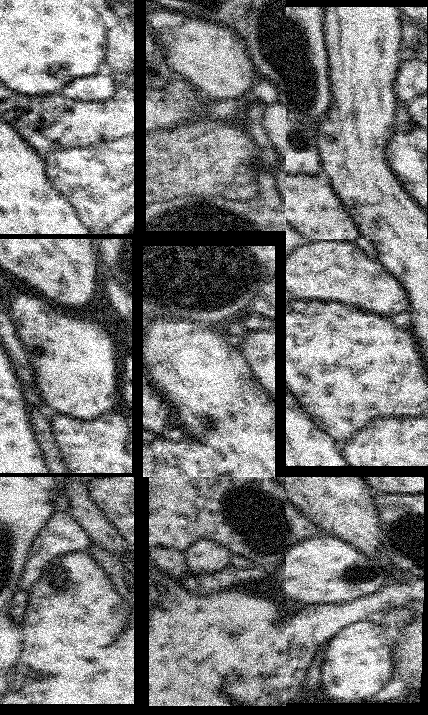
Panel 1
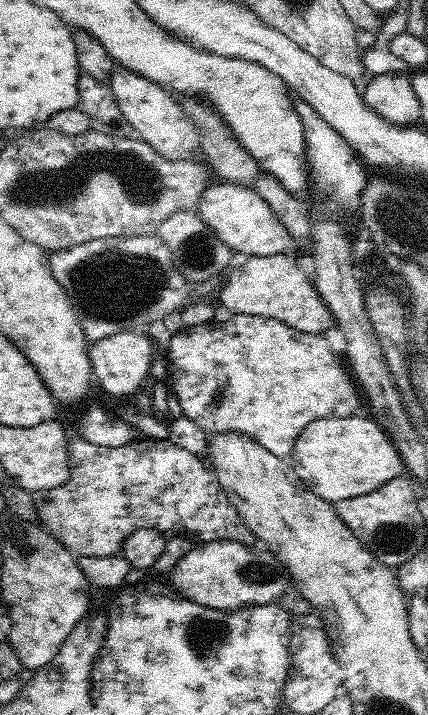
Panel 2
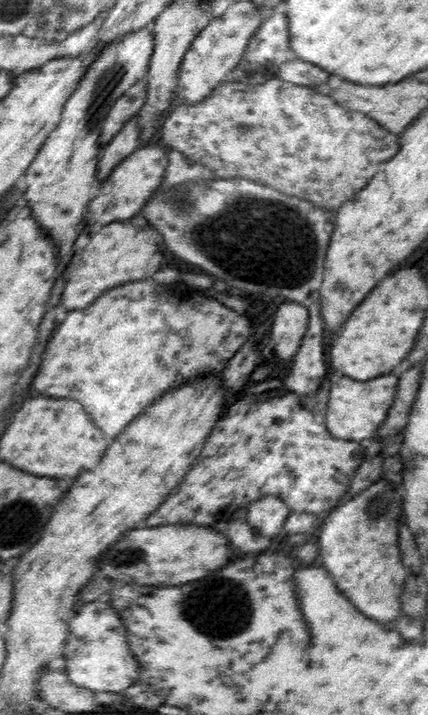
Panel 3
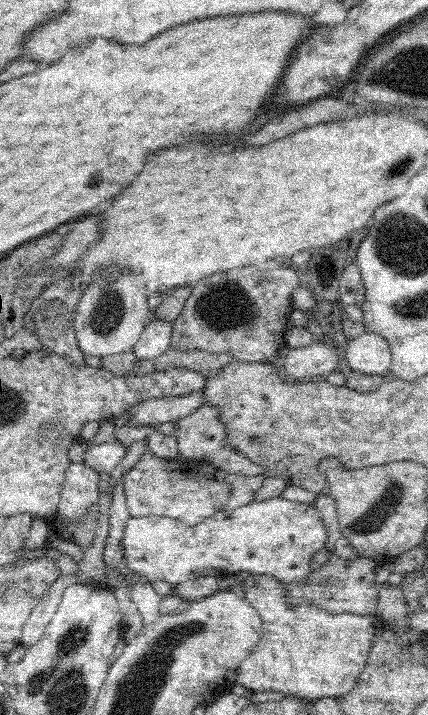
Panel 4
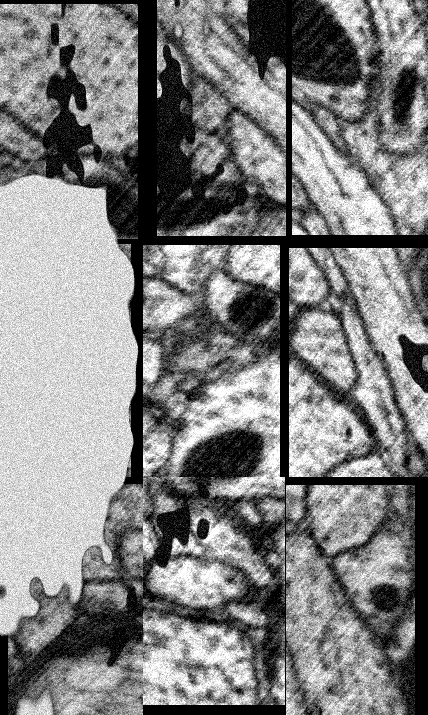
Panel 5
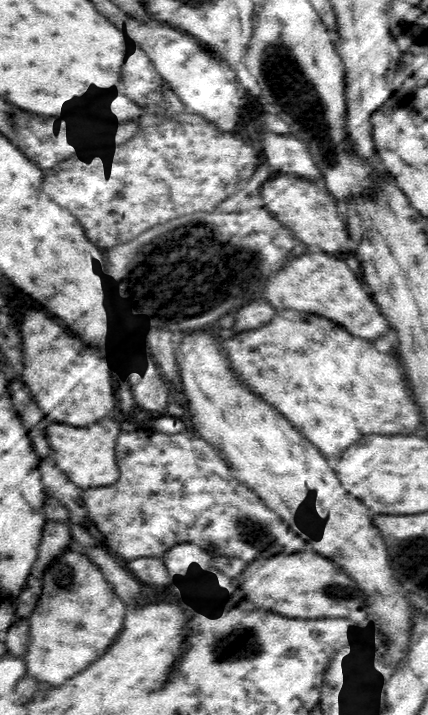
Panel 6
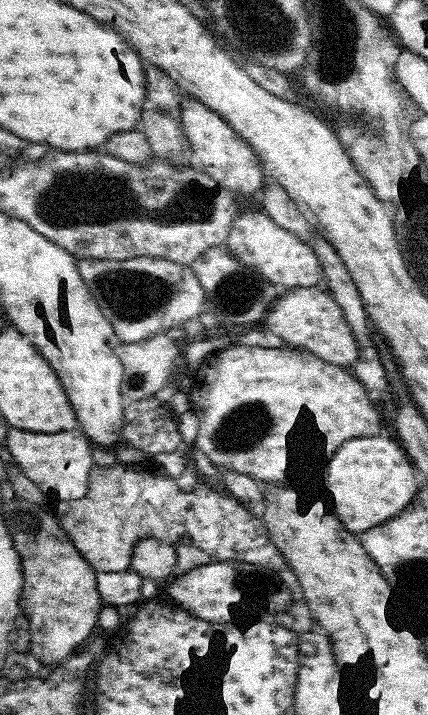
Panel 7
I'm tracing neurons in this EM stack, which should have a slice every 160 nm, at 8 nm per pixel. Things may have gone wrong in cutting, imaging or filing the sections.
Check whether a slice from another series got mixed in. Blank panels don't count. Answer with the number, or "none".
4

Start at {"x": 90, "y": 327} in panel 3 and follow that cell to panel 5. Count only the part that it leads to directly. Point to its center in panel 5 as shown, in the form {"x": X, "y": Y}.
{"x": 263, "y": 437}

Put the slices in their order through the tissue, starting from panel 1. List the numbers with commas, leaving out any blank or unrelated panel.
1, 6, 3, 2, 7, 5

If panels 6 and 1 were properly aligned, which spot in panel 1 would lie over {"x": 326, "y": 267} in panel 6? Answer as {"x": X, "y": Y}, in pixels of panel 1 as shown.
{"x": 330, "y": 262}

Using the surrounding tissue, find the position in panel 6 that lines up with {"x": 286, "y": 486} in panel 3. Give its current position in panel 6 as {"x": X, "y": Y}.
{"x": 151, "y": 535}

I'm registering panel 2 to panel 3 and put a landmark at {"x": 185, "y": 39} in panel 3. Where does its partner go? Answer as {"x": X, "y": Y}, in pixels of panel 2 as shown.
{"x": 174, "y": 74}

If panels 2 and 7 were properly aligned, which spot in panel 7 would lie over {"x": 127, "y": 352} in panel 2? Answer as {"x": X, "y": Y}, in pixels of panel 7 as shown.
{"x": 154, "y": 362}

